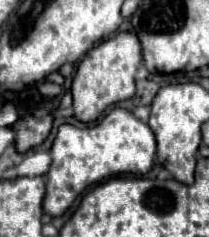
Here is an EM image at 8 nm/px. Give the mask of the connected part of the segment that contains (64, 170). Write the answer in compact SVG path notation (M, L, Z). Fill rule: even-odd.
M115 107L109 111L97 125L89 127L75 127L75 125L61 125L57 137L51 145L51 167L47 173L47 191L43 199L43 213L57 217L63 215L69 205L93 183L103 179L133 173L143 175L153 167L153 157L157 151L155 135L147 123L139 121L131 111Z

